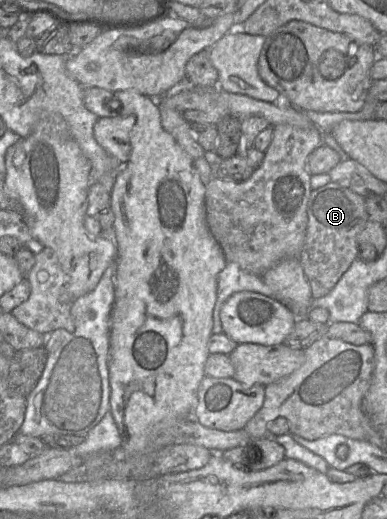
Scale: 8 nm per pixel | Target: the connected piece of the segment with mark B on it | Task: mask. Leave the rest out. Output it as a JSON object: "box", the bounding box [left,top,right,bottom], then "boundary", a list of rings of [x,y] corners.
{"box":[299,182,369,299],"boundary":[[[335,182],[311,191],[307,205],[307,228],[299,260],[314,299],[326,296],[358,258],[357,238],[369,221],[365,198]]]}

